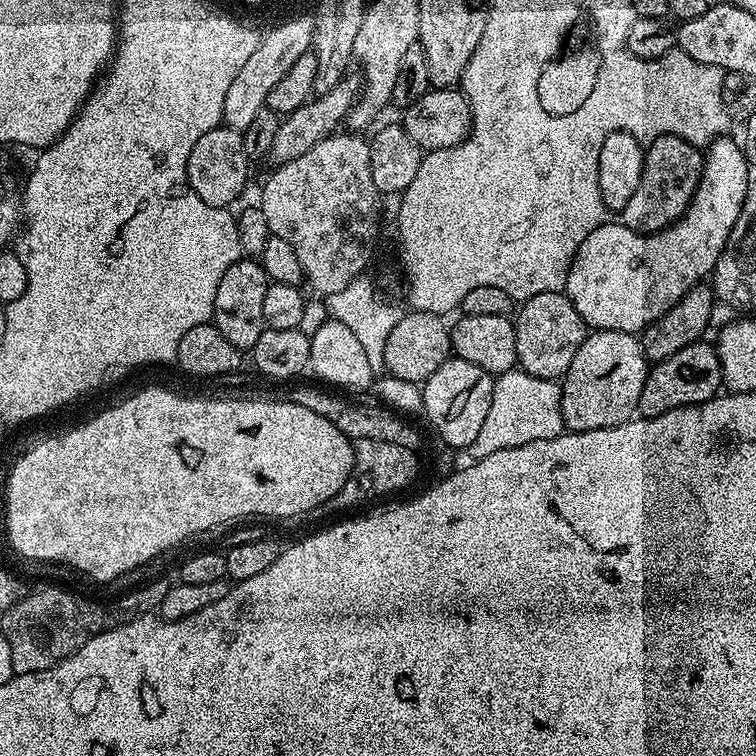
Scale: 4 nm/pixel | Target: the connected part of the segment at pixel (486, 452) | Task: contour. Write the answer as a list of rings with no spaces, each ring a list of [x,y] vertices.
[[[523,370],[504,372],[495,377],[490,410],[486,422],[482,422],[482,430],[478,430],[478,438],[472,443],[471,459],[481,460],[494,454],[494,450],[510,450],[514,446],[526,446],[526,442],[558,438],[565,431],[557,381],[538,378]]]

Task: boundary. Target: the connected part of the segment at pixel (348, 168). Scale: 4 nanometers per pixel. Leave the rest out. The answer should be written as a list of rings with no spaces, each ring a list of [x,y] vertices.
[[[360,134],[340,135],[330,135],[318,142],[318,146],[306,150],[302,158],[279,165],[276,173],[265,182],[258,200],[272,235],[294,246],[294,254],[298,254],[298,262],[302,262],[307,287],[312,287],[313,293],[324,298],[338,294],[338,290],[350,286],[354,278],[365,275],[367,268],[364,267],[372,260],[372,247],[380,232],[382,193],[374,186],[374,174],[370,174],[371,143],[365,137],[363,140]]]

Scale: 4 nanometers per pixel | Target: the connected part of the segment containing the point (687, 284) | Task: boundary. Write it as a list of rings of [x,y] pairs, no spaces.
[[[725,134],[707,145],[703,153],[704,169],[694,190],[694,198],[688,203],[684,215],[669,228],[645,234],[630,230],[622,222],[606,222],[598,226],[598,230],[593,230],[578,246],[568,271],[564,292],[589,329],[639,334],[659,316],[666,314],[666,310],[670,310],[670,306],[674,306],[674,302],[683,298],[691,288],[711,277],[726,246],[726,238],[730,238],[730,230],[734,230],[734,222],[738,222],[738,214],[742,210],[750,183],[748,158],[743,147],[737,141],[735,144],[730,137]]]

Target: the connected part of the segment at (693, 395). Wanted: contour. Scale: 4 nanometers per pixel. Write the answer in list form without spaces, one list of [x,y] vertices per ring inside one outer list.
[[[697,342],[670,354],[670,358],[657,360],[648,369],[642,398],[638,398],[637,413],[641,417],[660,416],[672,408],[685,408],[712,399],[721,391],[720,359],[711,343]]]

